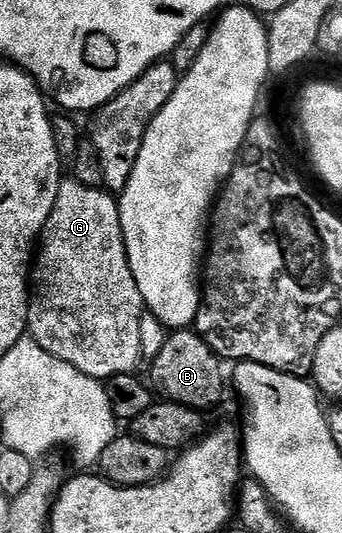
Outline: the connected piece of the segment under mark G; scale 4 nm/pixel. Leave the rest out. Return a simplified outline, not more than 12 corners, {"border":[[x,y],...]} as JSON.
{"border":[[59,183],[29,336],[85,376],[141,366],[114,193]]}

